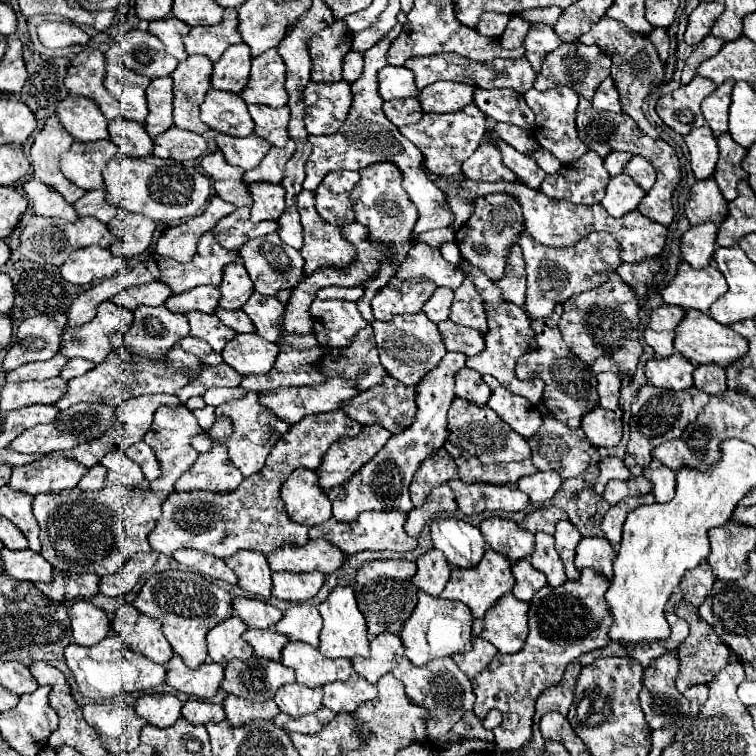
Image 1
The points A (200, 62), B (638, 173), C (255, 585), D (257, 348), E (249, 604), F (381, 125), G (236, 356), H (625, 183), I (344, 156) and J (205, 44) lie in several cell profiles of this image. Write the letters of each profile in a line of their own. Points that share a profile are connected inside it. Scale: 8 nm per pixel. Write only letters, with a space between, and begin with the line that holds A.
A
B
C
D G
E
F I
H
J

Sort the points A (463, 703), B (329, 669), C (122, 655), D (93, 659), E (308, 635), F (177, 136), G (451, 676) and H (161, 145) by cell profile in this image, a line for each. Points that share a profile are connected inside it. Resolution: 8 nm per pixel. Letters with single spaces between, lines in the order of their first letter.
A G
B
C D
E
F H

